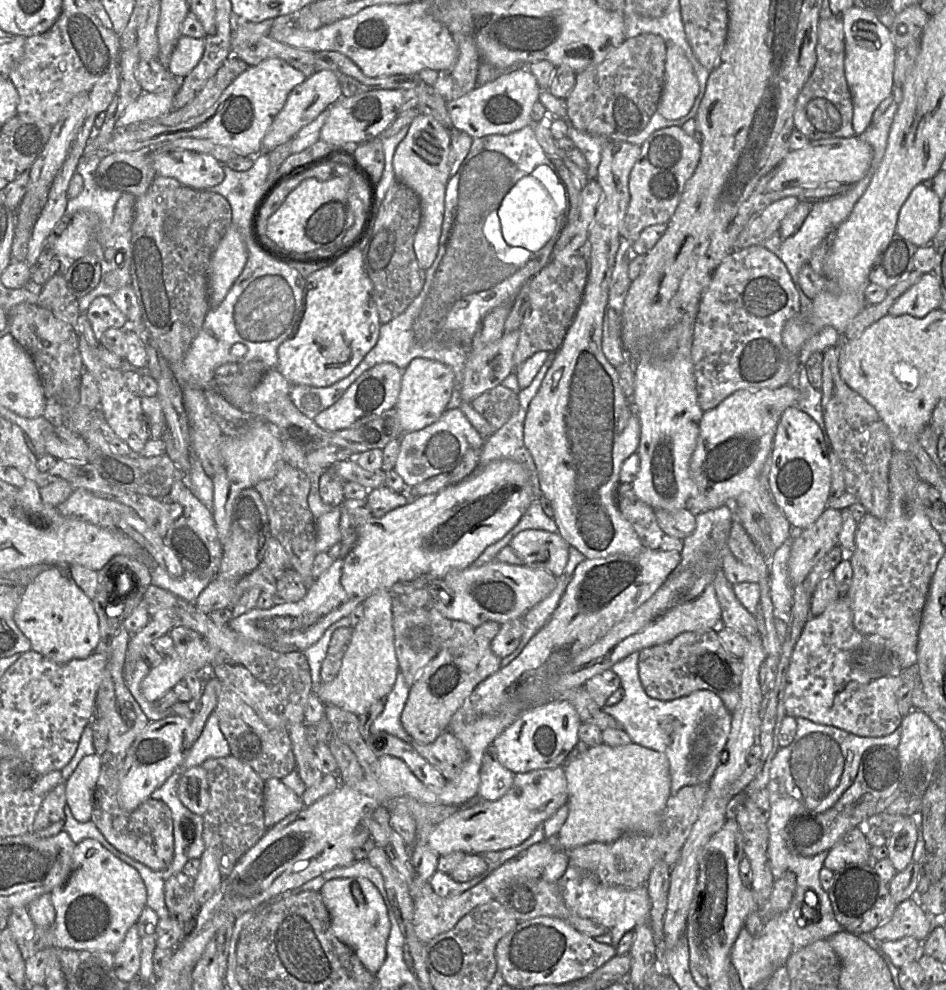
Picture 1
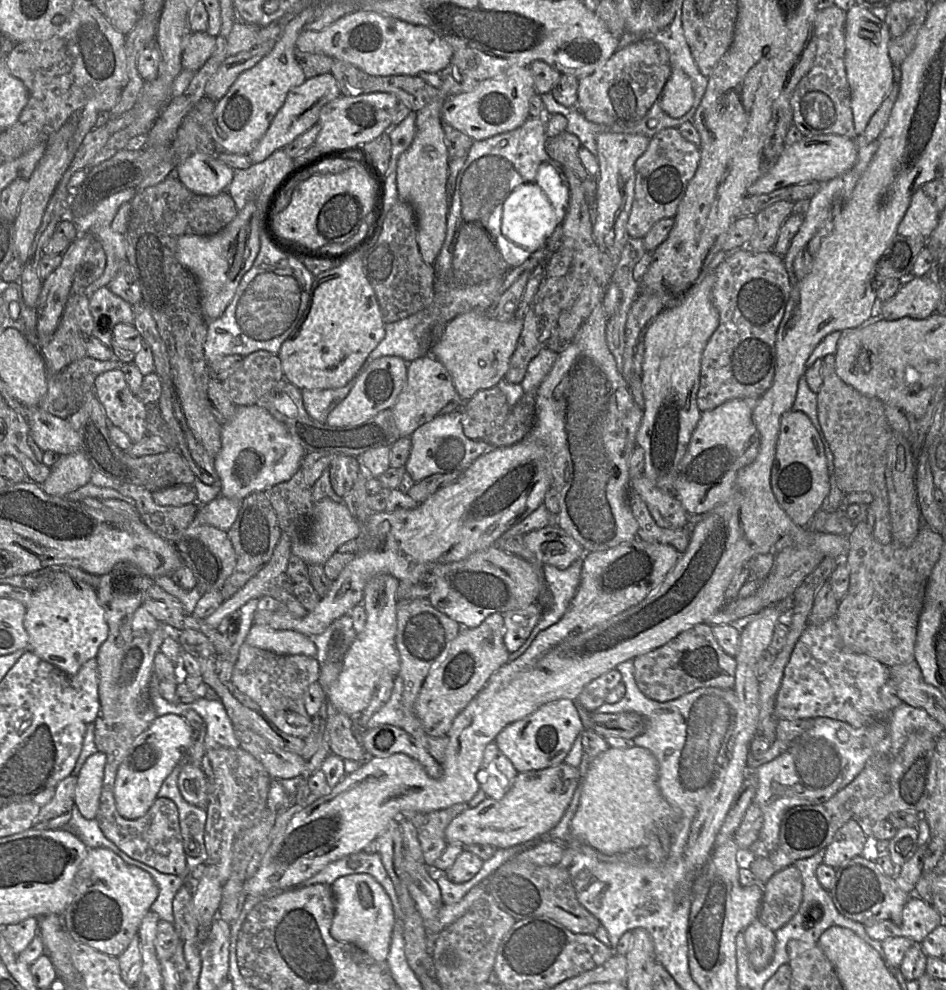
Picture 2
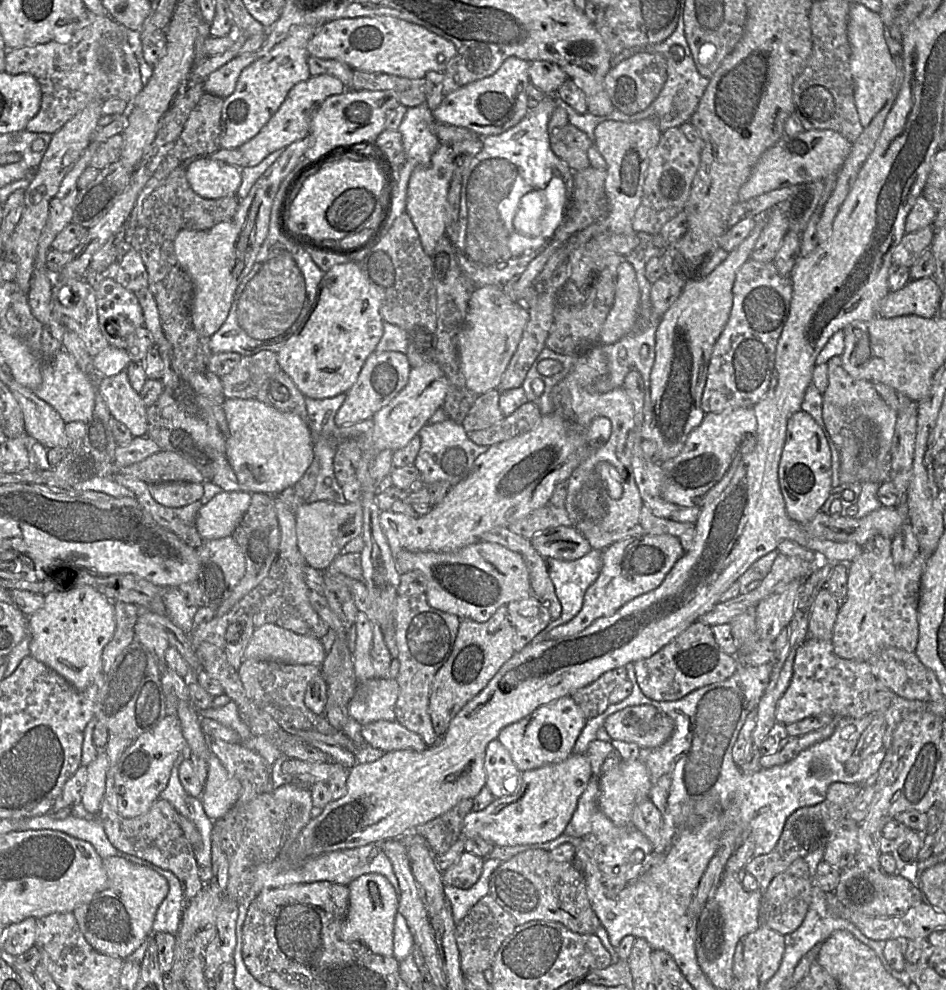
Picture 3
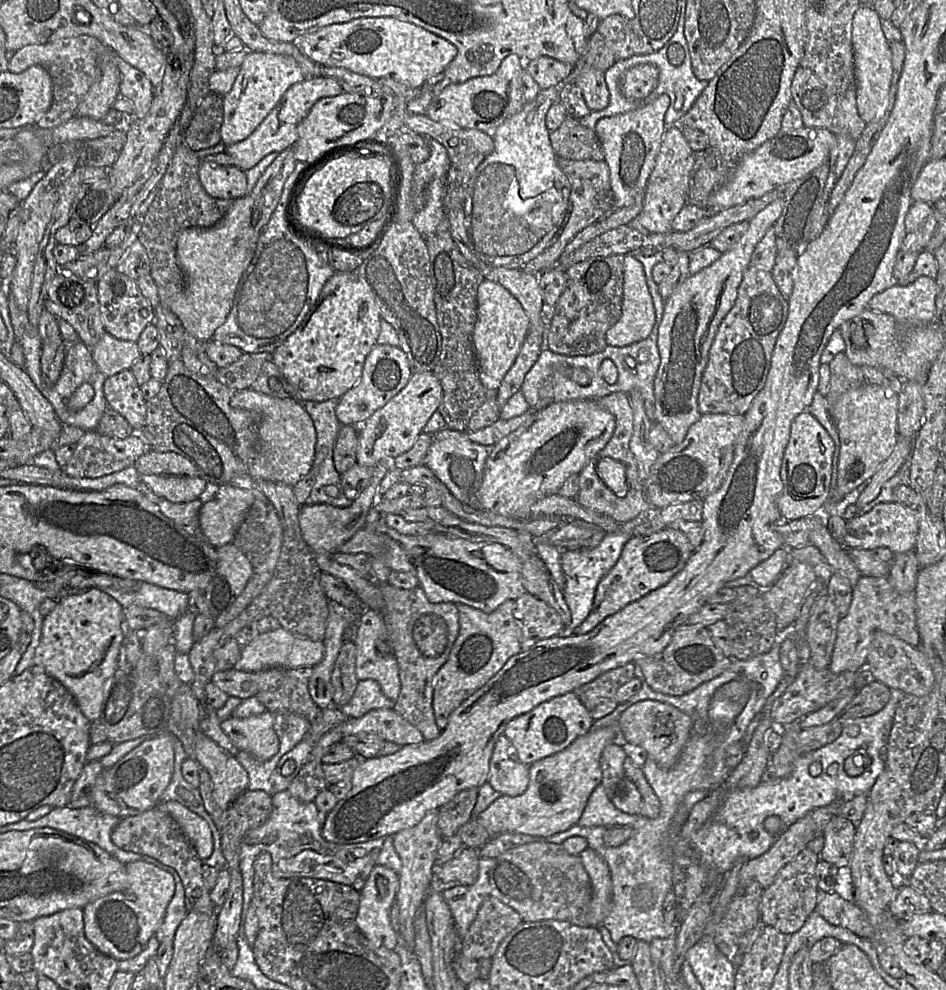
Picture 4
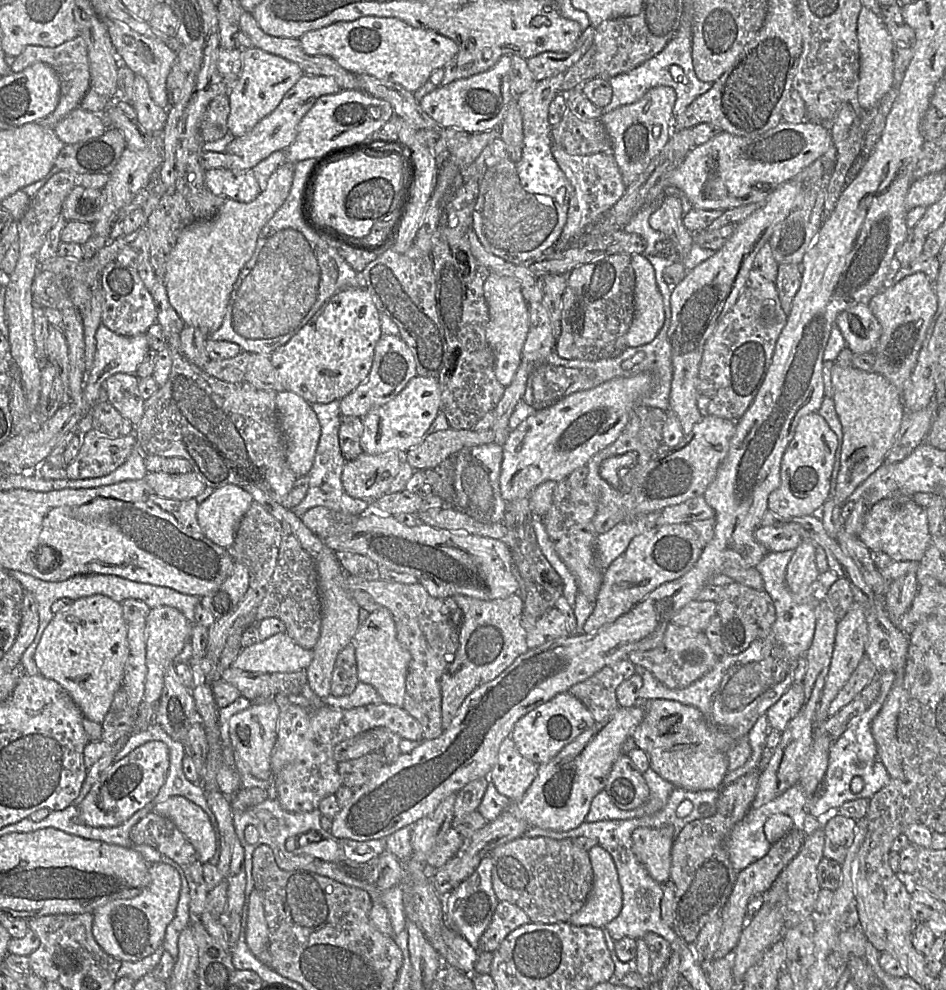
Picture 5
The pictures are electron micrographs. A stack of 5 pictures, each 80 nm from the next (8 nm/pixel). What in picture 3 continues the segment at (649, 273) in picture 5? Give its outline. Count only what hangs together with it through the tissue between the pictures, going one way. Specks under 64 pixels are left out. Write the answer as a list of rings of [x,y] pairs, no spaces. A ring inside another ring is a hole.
[[[624,260],[618,267],[614,302],[602,327],[600,344],[613,344],[635,328],[639,302],[640,291],[635,269]]]

